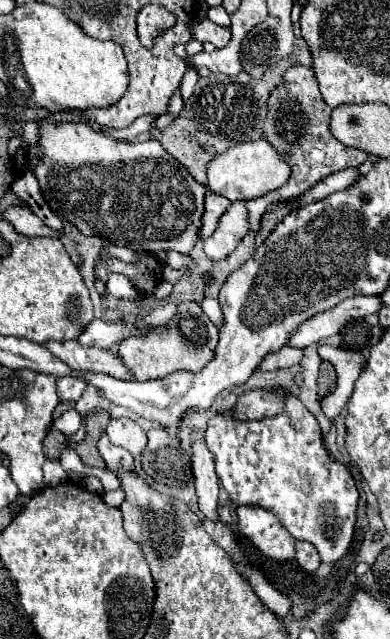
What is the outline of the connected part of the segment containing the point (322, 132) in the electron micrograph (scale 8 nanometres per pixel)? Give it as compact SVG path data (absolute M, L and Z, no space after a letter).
M302 65L288 69L286 75L284 75L284 81L272 91L272 95L268 99L268 117L266 117L266 123L264 123L264 137L286 157L286 161L292 167L292 175L282 189L272 191L264 197L258 197L258 199L252 199L252 201L246 203L248 219L250 219L250 231L226 259L213 264L211 273L214 281L206 285L206 296L217 298L225 280L223 273L226 273L227 279L232 272L251 257L255 251L254 237L258 227L260 227L260 217L262 217L260 213L264 213L270 203L276 203L280 199L296 197L302 191L306 191L308 187L312 187L314 183L318 183L320 179L324 179L326 175L348 169L348 167L358 167L368 159L368 153L364 153L360 149L350 149L350 147L342 145L340 141L336 141L332 137L332 133L328 129L330 113L332 113L332 109L324 103L324 99L320 95L314 71L310 67L302 67Z

